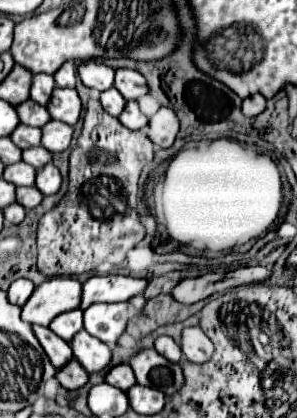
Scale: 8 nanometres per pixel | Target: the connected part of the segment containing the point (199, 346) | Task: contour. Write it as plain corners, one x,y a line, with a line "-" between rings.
183,328
181,332
181,352
191,362
207,362
213,354
211,340
203,334
201,328

